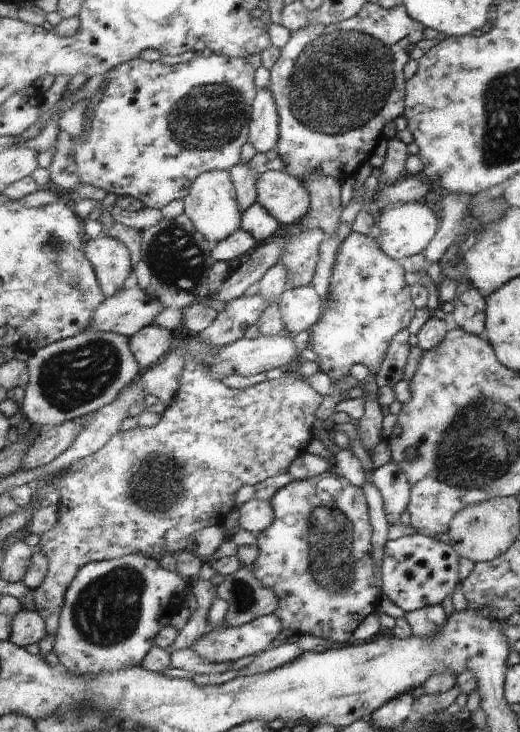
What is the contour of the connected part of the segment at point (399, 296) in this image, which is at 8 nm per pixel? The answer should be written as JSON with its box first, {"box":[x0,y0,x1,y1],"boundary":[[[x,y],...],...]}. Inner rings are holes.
{"box":[308,232,416,385],"boundary":[[[352,232],[341,241],[340,247],[329,286],[329,302],[323,304],[321,320],[310,328],[308,339],[308,348],[318,356],[319,370],[327,374],[332,385],[347,378],[355,364],[365,365],[375,376],[382,369],[391,341],[411,324],[416,309],[411,298],[411,286],[405,282],[406,269],[400,261],[385,254],[372,236]]]}

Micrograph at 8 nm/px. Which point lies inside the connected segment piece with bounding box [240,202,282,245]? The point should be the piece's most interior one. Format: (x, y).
(256, 220)

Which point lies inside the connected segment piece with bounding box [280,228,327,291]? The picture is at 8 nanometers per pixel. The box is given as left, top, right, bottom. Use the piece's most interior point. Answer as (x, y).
(303, 254)

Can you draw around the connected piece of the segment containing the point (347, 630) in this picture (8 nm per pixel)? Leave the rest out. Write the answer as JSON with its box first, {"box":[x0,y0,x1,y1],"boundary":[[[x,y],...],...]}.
{"box":[251,471,383,646],"boundary":[[[329,471],[325,474],[307,480],[298,480],[289,483],[270,500],[271,506],[275,509],[275,522],[262,533],[257,533],[257,546],[260,553],[257,562],[253,564],[251,570],[253,574],[263,582],[265,588],[273,590],[279,600],[279,608],[272,614],[283,620],[285,629],[299,634],[300,636],[313,636],[313,638],[323,638],[328,641],[329,646],[349,645],[353,642],[353,637],[359,626],[366,621],[366,618],[377,612],[381,594],[383,593],[382,568],[375,568],[375,558],[373,558],[373,528],[370,518],[370,507],[364,490],[348,482],[340,476],[337,471]]]}

